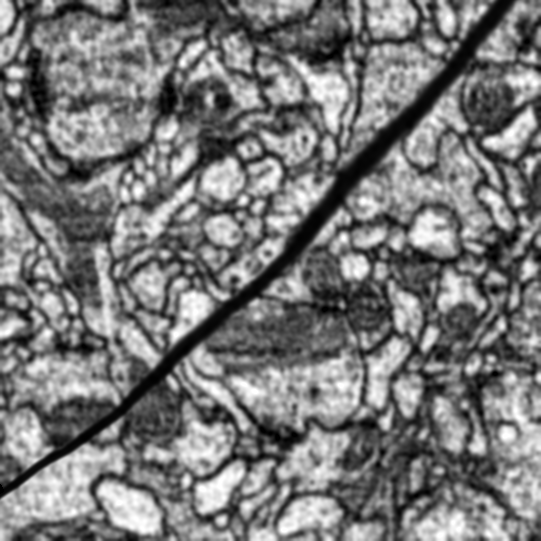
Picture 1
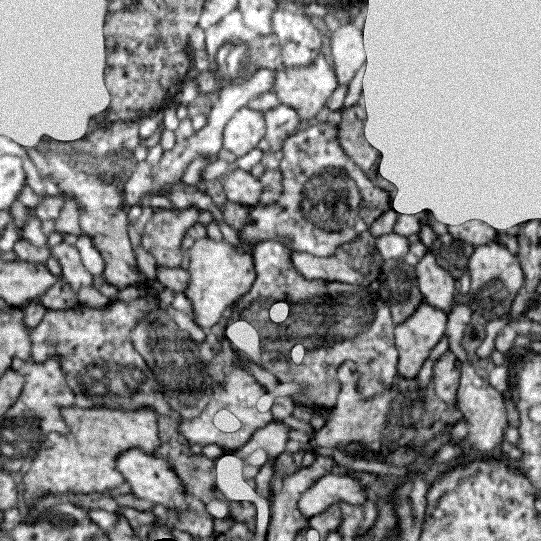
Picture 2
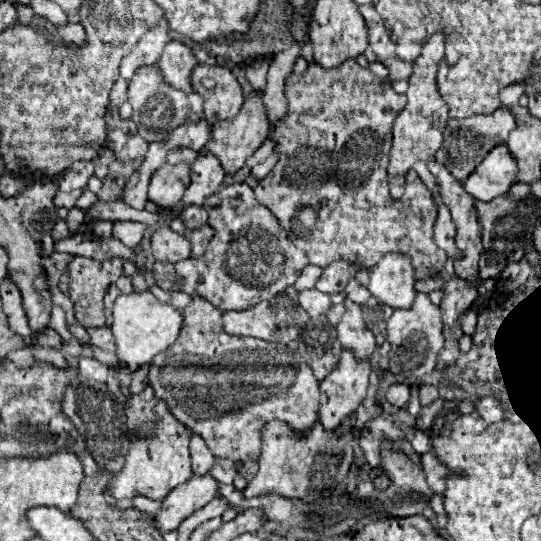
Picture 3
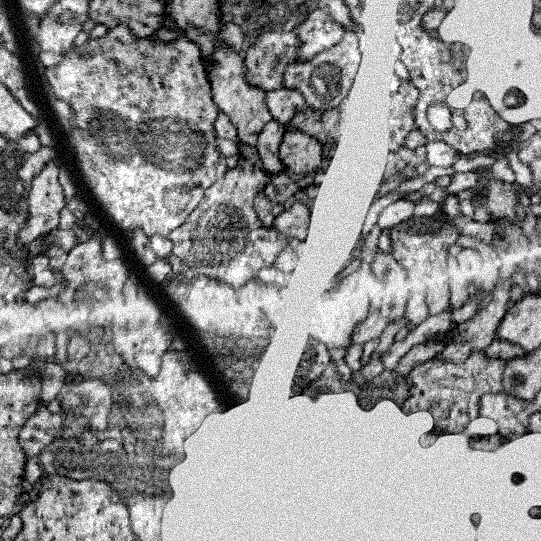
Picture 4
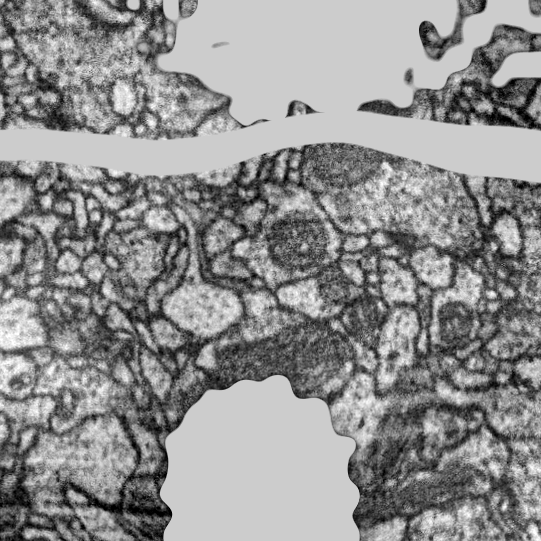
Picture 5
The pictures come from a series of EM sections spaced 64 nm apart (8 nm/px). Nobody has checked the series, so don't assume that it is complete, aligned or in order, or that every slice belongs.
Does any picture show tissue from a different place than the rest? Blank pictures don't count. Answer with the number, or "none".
none

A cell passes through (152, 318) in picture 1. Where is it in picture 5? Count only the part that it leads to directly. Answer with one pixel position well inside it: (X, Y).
(169, 337)

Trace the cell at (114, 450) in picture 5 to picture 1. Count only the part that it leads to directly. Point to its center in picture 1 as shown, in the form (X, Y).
(60, 489)

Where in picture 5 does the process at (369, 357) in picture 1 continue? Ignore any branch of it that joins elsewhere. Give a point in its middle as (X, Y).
(397, 343)

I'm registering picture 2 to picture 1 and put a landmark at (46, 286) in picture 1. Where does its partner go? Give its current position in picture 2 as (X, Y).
(65, 241)

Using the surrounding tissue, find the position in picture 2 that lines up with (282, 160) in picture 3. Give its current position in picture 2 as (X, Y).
(357, 101)

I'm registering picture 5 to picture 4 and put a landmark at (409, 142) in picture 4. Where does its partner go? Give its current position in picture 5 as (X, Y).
(154, 120)

